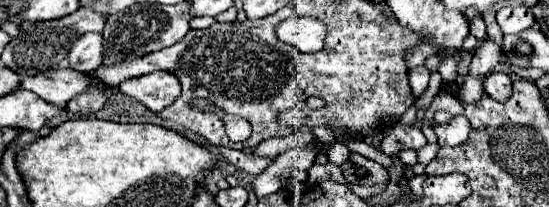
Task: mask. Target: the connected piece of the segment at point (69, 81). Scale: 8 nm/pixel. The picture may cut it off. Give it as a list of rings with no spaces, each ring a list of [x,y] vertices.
[[[70,68],[68,70],[46,70],[46,74],[28,76],[22,80],[20,88],[32,90],[40,98],[44,98],[48,104],[58,106],[62,110],[74,96],[78,96],[90,88],[100,88],[100,92],[106,98],[110,98],[114,94],[114,90],[108,84],[100,82],[92,74],[80,74]]]

